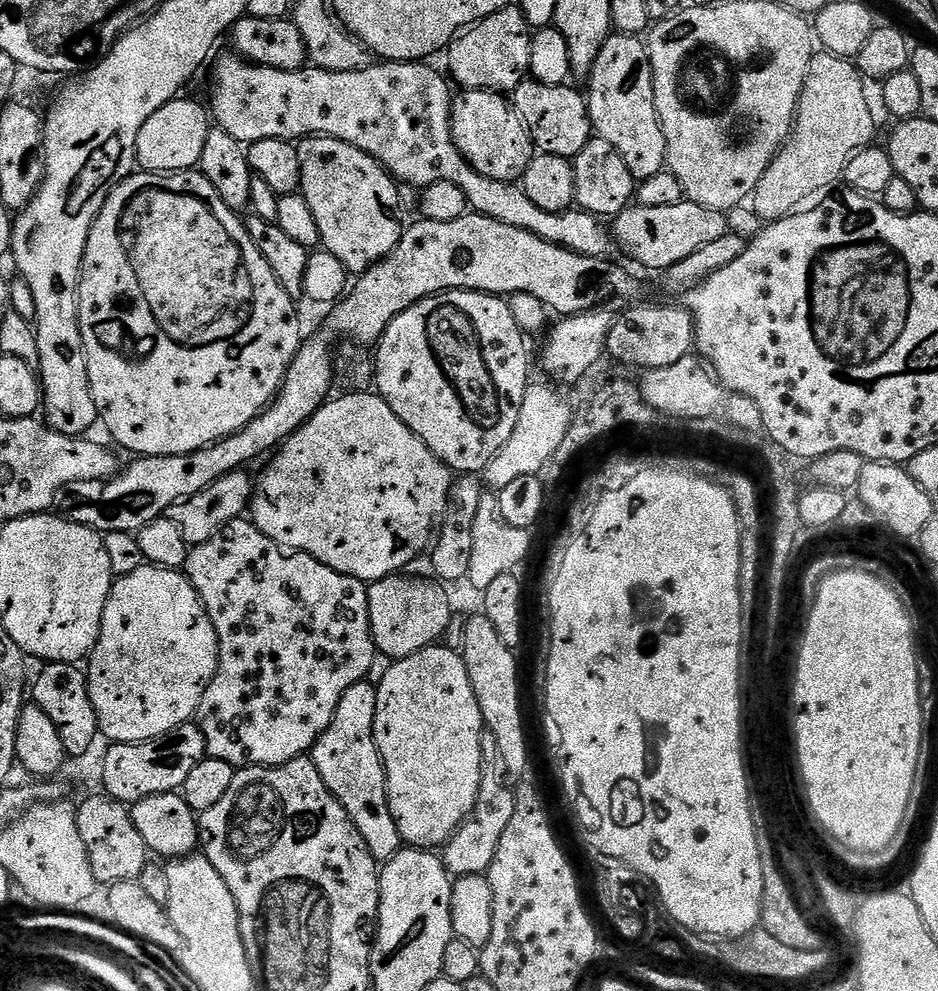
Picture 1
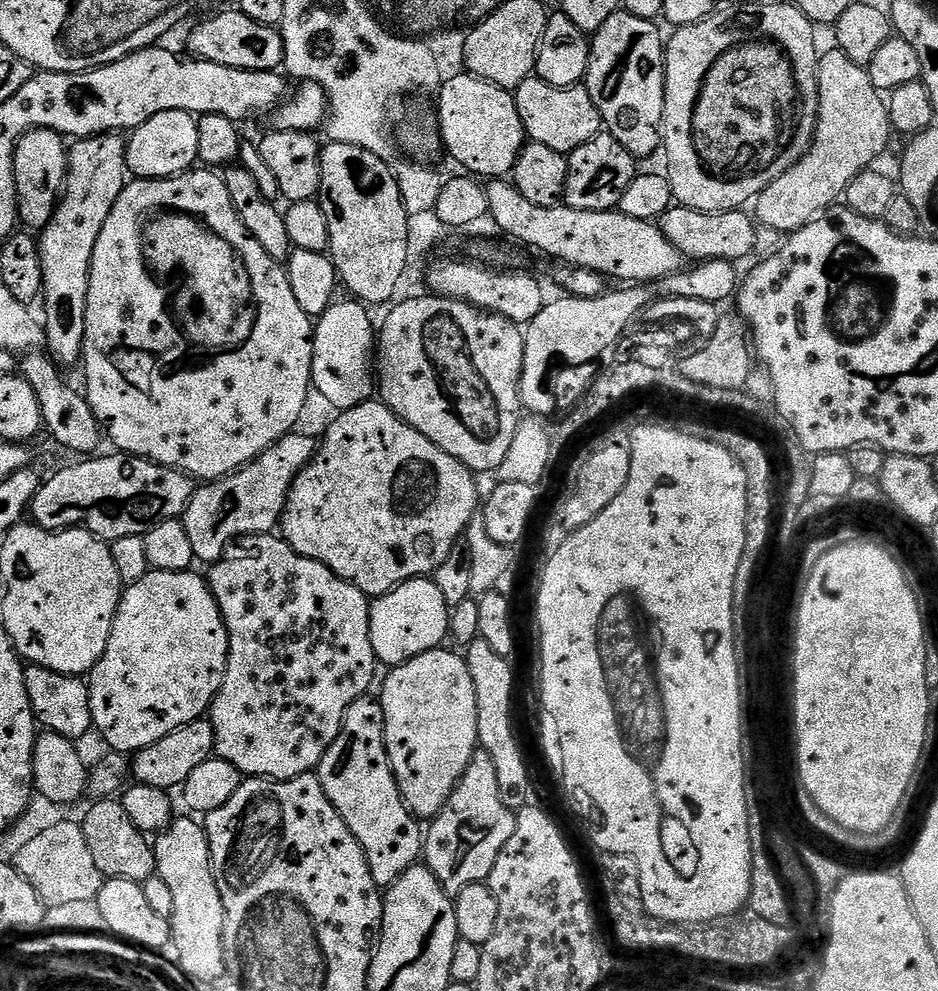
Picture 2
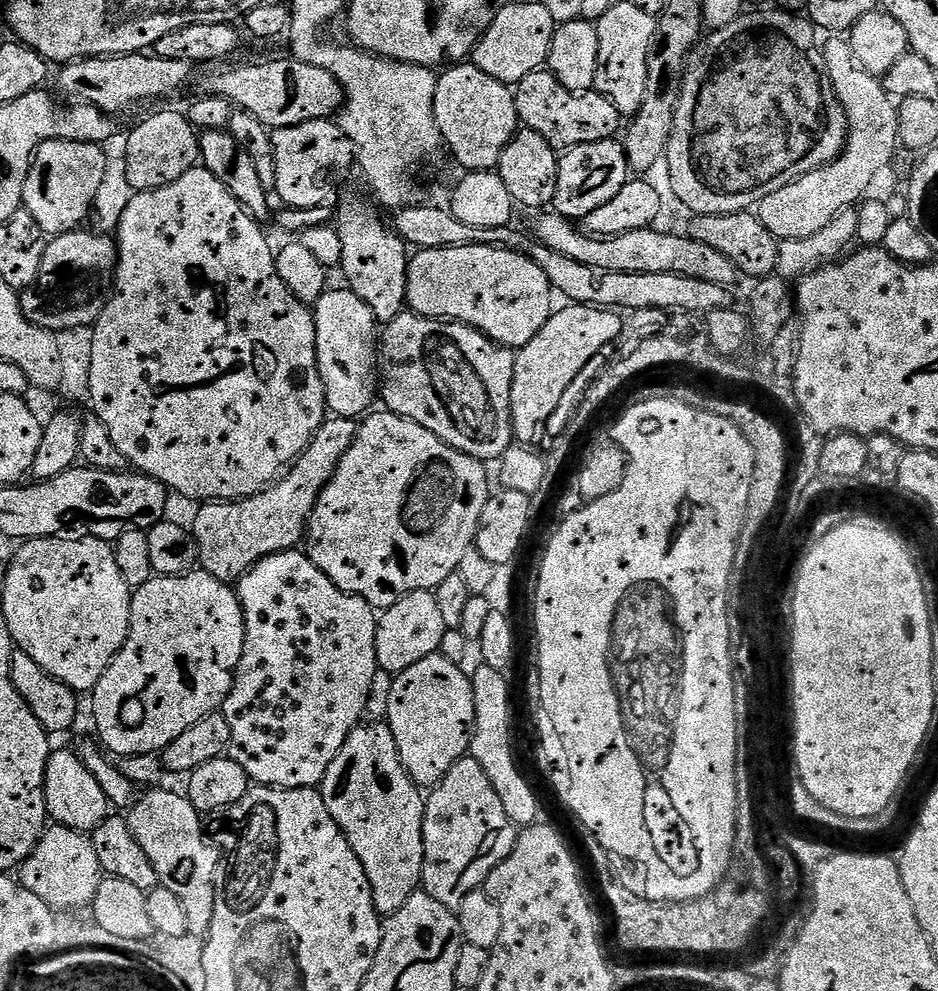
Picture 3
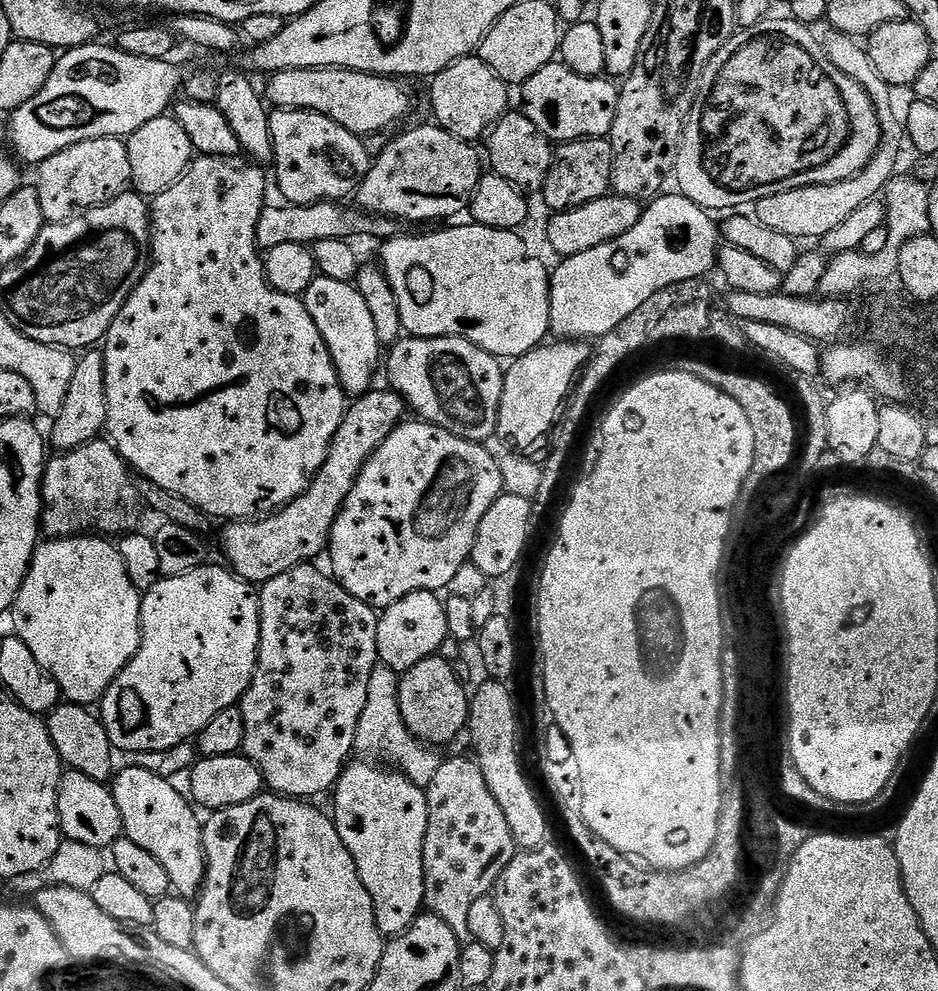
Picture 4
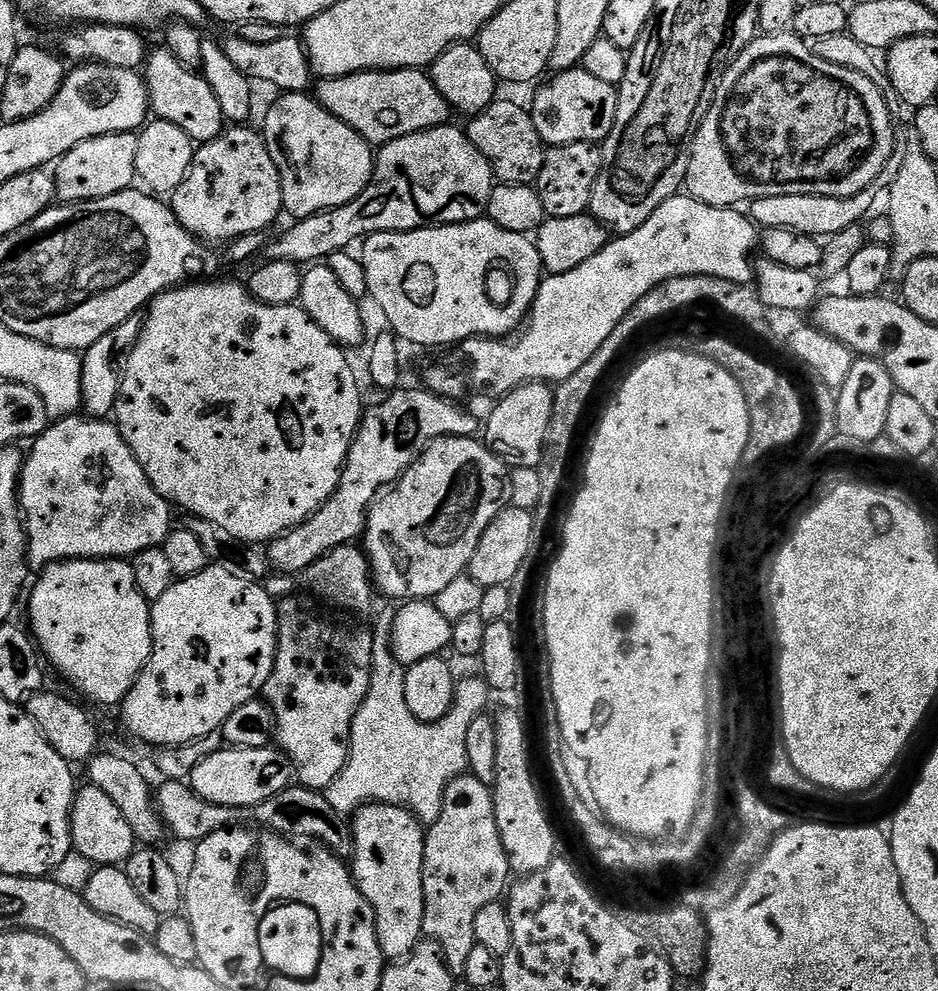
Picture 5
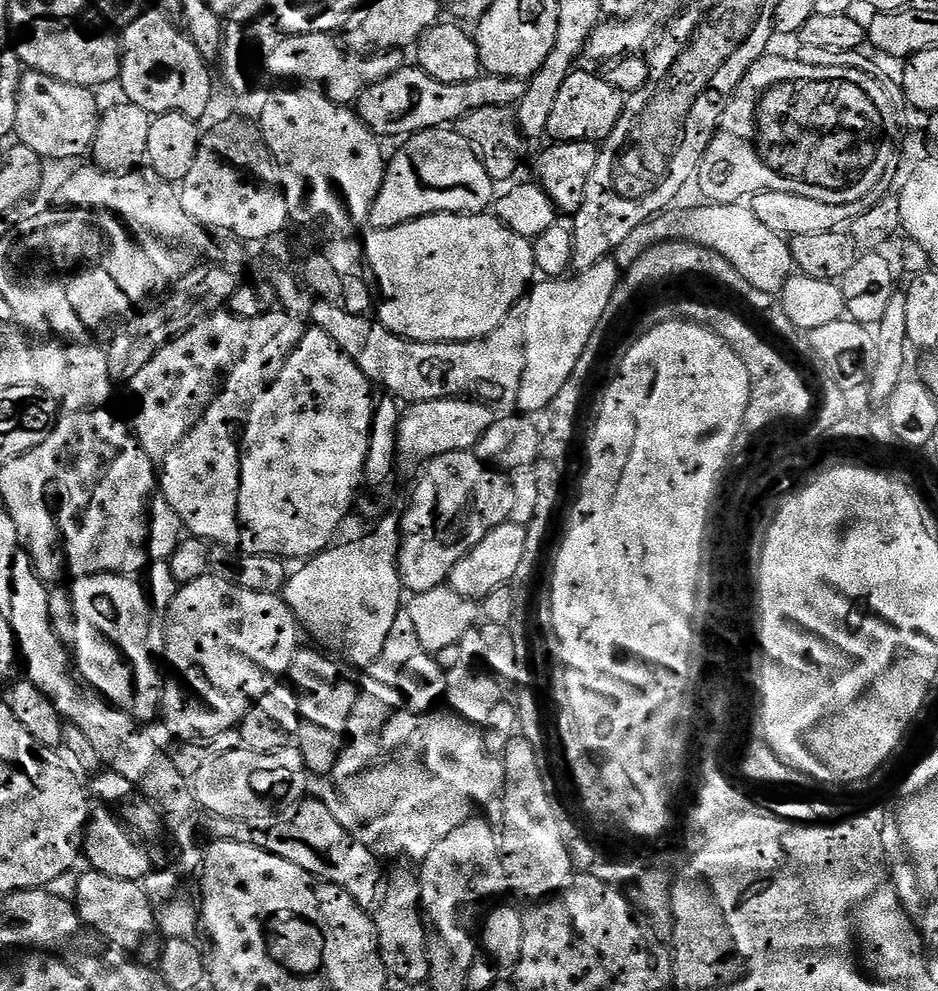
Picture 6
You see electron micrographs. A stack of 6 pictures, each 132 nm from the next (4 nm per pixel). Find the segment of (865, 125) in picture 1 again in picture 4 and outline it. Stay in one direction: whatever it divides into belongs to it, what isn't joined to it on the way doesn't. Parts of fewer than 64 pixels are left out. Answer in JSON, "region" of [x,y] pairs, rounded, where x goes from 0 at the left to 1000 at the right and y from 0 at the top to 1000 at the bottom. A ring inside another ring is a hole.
{"region":[[[883,30],[874,40],[876,50],[881,59],[885,59],[885,67],[893,67],[902,79],[910,79],[925,93],[925,98],[930,100],[930,106],[934,109],[934,118],[938,121],[938,145],[934,149],[934,154],[925,160],[925,166],[910,180],[902,180],[902,184],[889,184],[888,186],[873,186],[872,188],[859,188],[858,190],[848,190],[834,196],[825,196],[821,200],[807,202],[804,207],[804,217],[812,228],[818,228],[821,232],[829,232],[829,236],[838,236],[850,244],[856,242],[873,243],[885,232],[890,232],[910,216],[923,204],[935,201],[941,195],[942,189],[949,184],[951,178],[956,177],[955,164],[959,161],[959,148],[965,148],[966,133],[955,122],[955,113],[951,110],[949,90],[945,83],[932,71],[932,63],[928,63],[928,54],[924,47],[914,37],[903,36],[890,30]]]}

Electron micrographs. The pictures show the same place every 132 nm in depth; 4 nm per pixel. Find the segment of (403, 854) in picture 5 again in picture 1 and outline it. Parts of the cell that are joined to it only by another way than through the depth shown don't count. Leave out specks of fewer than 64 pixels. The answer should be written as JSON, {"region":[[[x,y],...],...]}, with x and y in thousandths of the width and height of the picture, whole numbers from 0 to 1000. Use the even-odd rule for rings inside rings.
{"region":[[[385,688],[373,692],[373,696],[365,700],[365,708],[360,708],[352,733],[341,742],[330,762],[335,773],[339,773],[339,781],[343,781],[343,789],[348,789],[352,801],[360,805],[373,829],[377,829],[382,842],[386,842],[386,850],[390,850],[394,862],[401,869],[412,870],[426,860],[429,849],[414,816],[409,770],[399,749],[402,712],[400,689]]]}

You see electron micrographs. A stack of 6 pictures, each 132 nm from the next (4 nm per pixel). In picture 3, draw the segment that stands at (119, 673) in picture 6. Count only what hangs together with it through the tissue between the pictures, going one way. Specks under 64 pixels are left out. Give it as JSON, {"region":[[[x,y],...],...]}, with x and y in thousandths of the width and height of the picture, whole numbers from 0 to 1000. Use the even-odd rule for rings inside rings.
{"region":[[[93,539],[84,543],[52,543],[49,545],[27,545],[20,550],[17,562],[13,565],[13,570],[9,573],[9,578],[4,581],[4,609],[2,616],[6,620],[6,632],[13,641],[13,649],[20,657],[32,660],[49,680],[62,684],[70,692],[75,692],[77,697],[82,700],[97,699],[99,694],[104,692],[109,680],[117,672],[120,664],[130,656],[130,652],[136,646],[136,637],[139,636],[139,620],[141,619],[141,599],[142,594],[136,592],[134,583],[130,583],[130,575],[126,575],[126,567],[120,550],[114,545],[103,545],[101,541]]]}

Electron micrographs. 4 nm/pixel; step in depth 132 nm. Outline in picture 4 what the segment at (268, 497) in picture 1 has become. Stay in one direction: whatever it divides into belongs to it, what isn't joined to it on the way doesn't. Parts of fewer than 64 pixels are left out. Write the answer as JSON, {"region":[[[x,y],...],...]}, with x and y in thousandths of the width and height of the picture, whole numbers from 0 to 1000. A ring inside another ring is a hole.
{"region":[[[435,422],[426,427],[412,442],[412,446],[407,446],[407,450],[403,450],[403,454],[399,454],[399,458],[388,468],[388,473],[382,478],[382,482],[369,503],[366,515],[360,519],[360,523],[352,535],[348,562],[350,561],[351,567],[354,568],[352,577],[358,588],[364,589],[373,599],[377,599],[377,603],[382,603],[382,607],[390,607],[402,616],[414,615],[426,604],[446,596],[465,599],[469,597],[468,593],[477,594],[480,583],[484,583],[484,579],[488,579],[488,574],[494,569],[502,566],[503,552],[505,543],[510,539],[510,531],[514,527],[514,523],[518,523],[518,515],[522,515],[522,511],[527,511],[527,507],[537,496],[535,474],[531,474],[529,460],[520,457],[516,452],[519,451],[515,447],[494,444],[447,422]]]}

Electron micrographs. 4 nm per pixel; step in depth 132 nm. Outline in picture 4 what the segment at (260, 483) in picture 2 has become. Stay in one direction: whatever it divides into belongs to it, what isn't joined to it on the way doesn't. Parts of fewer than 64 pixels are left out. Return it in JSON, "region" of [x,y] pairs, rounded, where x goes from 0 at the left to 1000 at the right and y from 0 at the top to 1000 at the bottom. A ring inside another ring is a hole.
{"region":[[[393,394],[387,400],[376,403],[370,409],[367,425],[360,430],[360,438],[356,438],[354,449],[350,455],[348,466],[343,474],[333,483],[333,488],[318,503],[313,503],[297,517],[289,518],[280,523],[268,525],[253,525],[238,530],[239,533],[239,561],[242,572],[252,580],[257,581],[264,589],[279,591],[288,587],[288,583],[296,583],[296,579],[305,579],[305,575],[313,575],[313,571],[336,566],[336,561],[346,556],[350,552],[352,535],[366,515],[369,503],[382,482],[382,478],[388,473],[388,468],[412,446],[412,442],[433,420],[433,409],[426,401],[426,397],[417,394],[401,396]]]}

